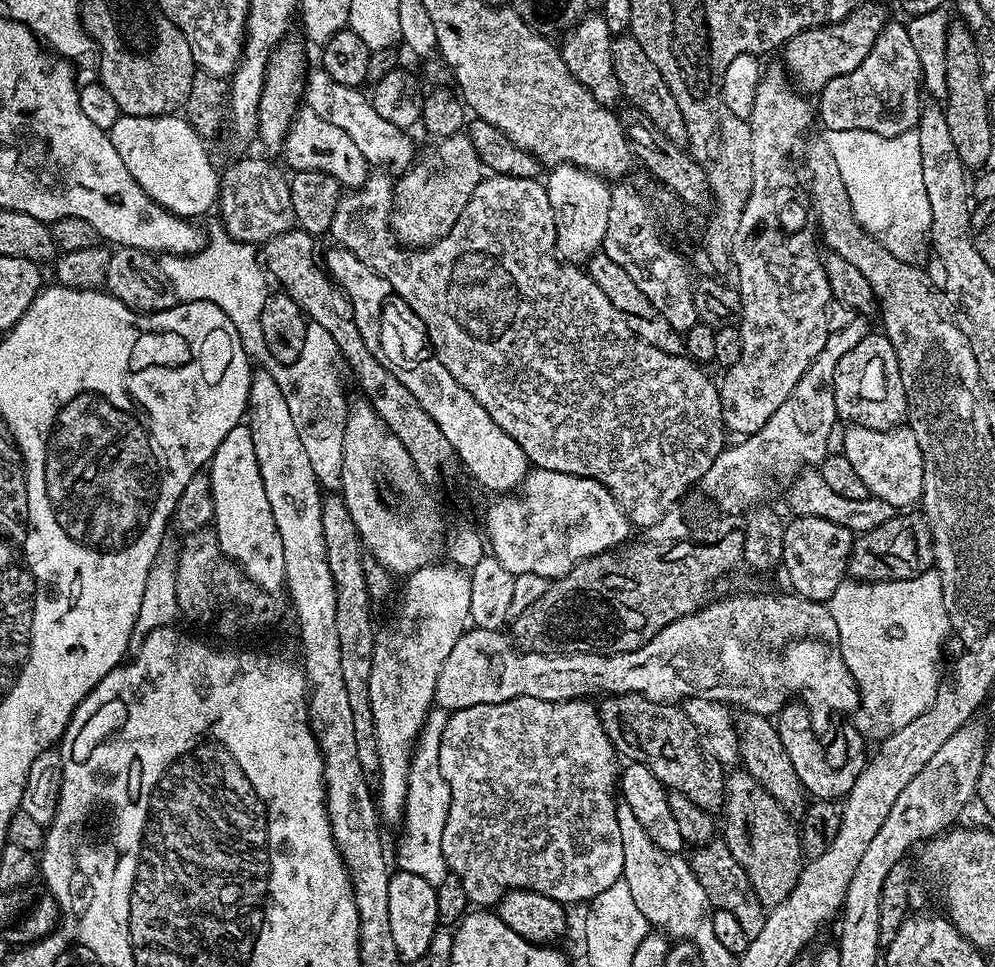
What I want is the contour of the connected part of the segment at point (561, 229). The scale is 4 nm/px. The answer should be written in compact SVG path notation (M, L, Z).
M558 164L551 169L552 172L546 179L550 210L554 210L554 230L556 231L556 251L568 262L584 262L589 256L601 251L606 238L606 221L610 219L610 198L612 188L609 181L594 172L587 172L573 164Z

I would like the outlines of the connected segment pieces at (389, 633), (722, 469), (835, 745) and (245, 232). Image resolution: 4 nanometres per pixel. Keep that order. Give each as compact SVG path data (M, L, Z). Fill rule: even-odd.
M434 562L426 568L420 568L403 581L404 601L400 604L400 613L383 629L376 633L372 665L370 666L370 710L374 714L374 730L378 738L378 758L380 759L380 792L378 788L378 811L385 821L401 819L406 806L406 790L410 762L416 746L416 740L424 729L424 719L434 707L436 683L442 666L454 642L469 627L470 621L470 582L460 568L447 563Z
M853 315L852 320L842 330L828 333L826 346L818 350L818 358L806 366L806 374L798 378L798 386L790 390L790 398L770 414L770 422L762 426L754 435L741 439L740 444L725 447L714 458L714 466L706 470L700 479L698 493L716 512L743 513L749 506L756 506L768 492L768 476L781 480L788 485L809 466L818 466L829 455L828 443L832 440L832 431L838 425L836 403L834 402L834 373L838 361L846 350L854 350L862 338L870 331L865 317Z
M785 703L778 713L775 726L782 738L782 746L786 746L786 754L790 754L790 763L794 766L794 774L798 774L800 787L809 797L839 801L848 795L866 761L865 737L856 729L855 723L842 725L833 734L832 741L823 744L812 729L811 714L800 704Z
M252 156L249 160L236 160L228 169L219 173L220 189L218 211L219 223L228 231L228 236L243 244L263 246L266 241L275 236L281 236L296 228L294 218L294 202L290 202L290 180L283 176L268 160L259 160Z

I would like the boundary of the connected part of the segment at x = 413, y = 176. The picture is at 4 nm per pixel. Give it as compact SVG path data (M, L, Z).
M464 132L441 136L433 144L436 145L395 181L392 192L392 213L388 219L392 235L403 247L413 250L436 244L454 230L454 222L466 210L466 202L470 202L486 172L474 142Z

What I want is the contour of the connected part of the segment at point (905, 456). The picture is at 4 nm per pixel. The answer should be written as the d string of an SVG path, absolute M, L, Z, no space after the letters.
M906 427L887 428L886 430L870 430L869 428L847 429L844 436L842 455L848 459L850 466L862 482L866 482L871 495L882 498L882 502L890 502L894 510L908 510L921 499L923 494L922 474L924 463L918 450L918 438Z

